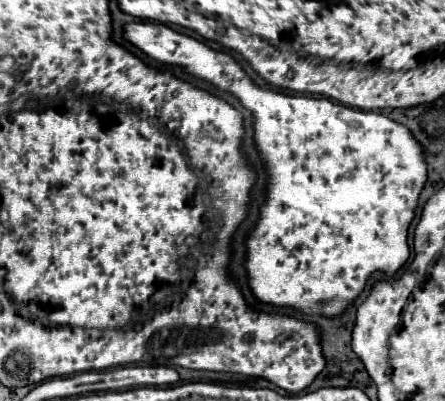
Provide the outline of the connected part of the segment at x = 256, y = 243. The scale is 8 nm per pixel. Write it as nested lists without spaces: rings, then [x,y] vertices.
[[[136,21],[125,25],[125,37],[127,41],[131,41],[135,47],[139,47],[143,53],[147,53],[151,59],[155,61],[161,61],[161,63],[169,63],[169,65],[181,65],[185,71],[193,73],[195,77],[199,79],[205,79],[209,83],[213,83],[217,89],[221,91],[229,91],[233,93],[235,97],[239,97],[239,101],[249,109],[253,111],[253,117],[255,117],[255,143],[257,143],[257,149],[267,165],[267,171],[271,175],[269,179],[269,197],[267,197],[267,203],[265,207],[261,209],[261,219],[257,223],[257,227],[251,231],[249,239],[247,239],[247,273],[249,273],[249,287],[253,291],[253,295],[259,299],[259,301],[265,301],[265,303],[275,303],[275,305],[289,305],[289,307],[297,307],[305,313],[321,313],[321,315],[327,315],[327,317],[335,317],[335,315],[341,315],[345,311],[345,307],[361,293],[361,289],[365,287],[365,281],[371,273],[375,271],[383,271],[383,273],[389,273],[393,275],[395,271],[399,271],[405,261],[409,259],[409,245],[407,245],[407,227],[413,219],[413,211],[415,211],[415,205],[417,205],[417,199],[419,199],[419,193],[427,181],[427,165],[423,161],[423,149],[421,145],[413,139],[413,135],[399,123],[387,119],[385,115],[377,115],[377,113],[367,113],[367,111],[359,111],[359,109],[351,109],[351,107],[345,107],[345,105],[339,105],[339,103],[333,103],[329,99],[315,99],[315,97],[295,97],[295,95],[285,95],[285,93],[279,93],[279,91],[273,91],[273,89],[265,89],[265,87],[259,87],[253,83],[253,79],[243,71],[243,67],[227,53],[223,51],[215,51],[215,49],[209,49],[205,43],[185,35],[185,33],[177,33],[175,29],[171,29],[169,25],[165,23],[158,23],[153,21]]]

